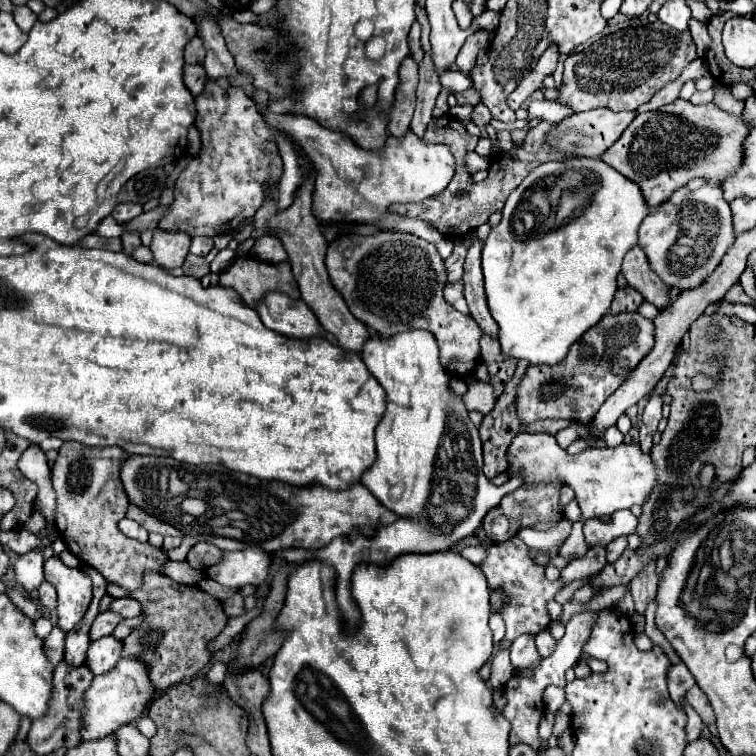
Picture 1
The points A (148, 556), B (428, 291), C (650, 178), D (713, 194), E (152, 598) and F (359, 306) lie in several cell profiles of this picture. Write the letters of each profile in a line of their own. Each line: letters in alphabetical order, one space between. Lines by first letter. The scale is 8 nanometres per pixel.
A
B F
C
D
E

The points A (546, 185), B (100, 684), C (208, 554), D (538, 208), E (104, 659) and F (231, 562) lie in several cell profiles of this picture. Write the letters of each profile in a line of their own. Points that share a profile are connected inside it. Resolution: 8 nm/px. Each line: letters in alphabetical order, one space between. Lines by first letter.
A D
B
C
E
F

